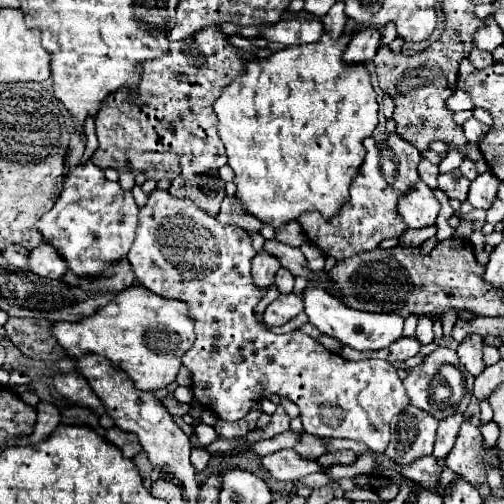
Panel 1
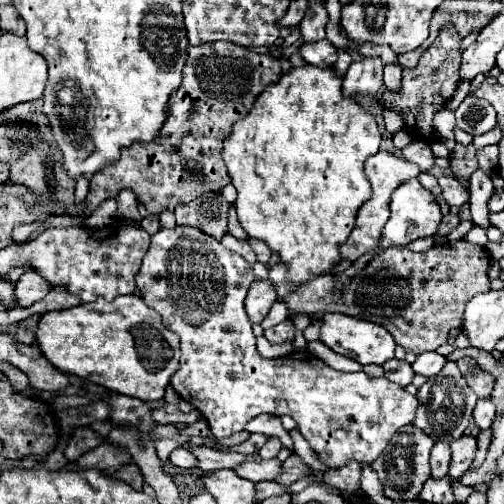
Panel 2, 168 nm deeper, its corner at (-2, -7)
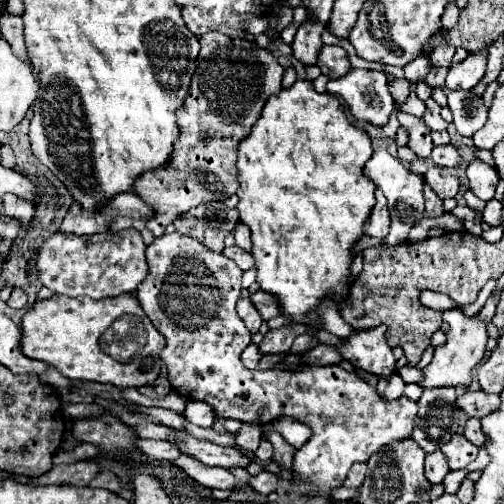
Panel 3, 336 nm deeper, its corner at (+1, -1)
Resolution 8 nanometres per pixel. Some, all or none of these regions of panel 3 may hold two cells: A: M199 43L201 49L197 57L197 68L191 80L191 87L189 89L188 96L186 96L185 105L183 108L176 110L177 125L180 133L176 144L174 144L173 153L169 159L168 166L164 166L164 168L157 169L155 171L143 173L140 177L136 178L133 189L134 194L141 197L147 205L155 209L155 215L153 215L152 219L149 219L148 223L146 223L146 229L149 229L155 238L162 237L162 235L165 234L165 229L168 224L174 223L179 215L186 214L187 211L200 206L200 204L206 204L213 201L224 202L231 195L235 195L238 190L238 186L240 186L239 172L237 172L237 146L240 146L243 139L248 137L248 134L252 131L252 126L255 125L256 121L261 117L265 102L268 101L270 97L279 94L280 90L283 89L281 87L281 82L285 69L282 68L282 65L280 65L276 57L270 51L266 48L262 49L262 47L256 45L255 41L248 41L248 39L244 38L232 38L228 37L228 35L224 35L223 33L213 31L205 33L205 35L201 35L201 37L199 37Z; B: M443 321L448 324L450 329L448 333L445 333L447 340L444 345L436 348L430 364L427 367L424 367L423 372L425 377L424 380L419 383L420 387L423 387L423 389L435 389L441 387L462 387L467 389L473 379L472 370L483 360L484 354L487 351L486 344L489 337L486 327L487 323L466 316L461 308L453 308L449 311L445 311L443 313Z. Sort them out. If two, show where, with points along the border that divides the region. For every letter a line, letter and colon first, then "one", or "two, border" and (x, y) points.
A: one
B: one

